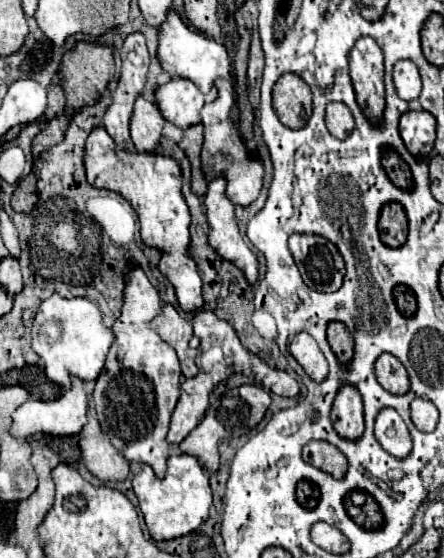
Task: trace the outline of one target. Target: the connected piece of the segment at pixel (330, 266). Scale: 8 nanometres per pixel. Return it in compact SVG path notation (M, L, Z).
M293 234L289 250L305 284L319 292L335 292L343 284L345 262L333 242L317 234Z

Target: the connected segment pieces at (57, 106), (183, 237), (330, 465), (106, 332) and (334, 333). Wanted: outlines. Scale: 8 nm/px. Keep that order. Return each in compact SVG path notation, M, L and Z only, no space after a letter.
M51 84L47 88L47 98L49 98L49 104L47 104L47 110L43 116L45 116L45 120L51 120L63 112L63 106L65 106L63 88L59 84Z
M93 128L85 144L85 172L89 184L107 188L121 194L133 210L139 214L141 236L147 246L155 246L163 252L159 262L161 274L173 284L179 308L185 312L197 312L203 306L201 276L195 262L187 256L189 246L189 208L181 194L181 168L171 156L119 150L105 128Z
M313 440L305 444L303 460L335 478L343 478L347 472L347 458L327 440Z
M51 294L39 304L31 324L31 348L43 358L47 378L63 388L71 386L71 376L97 380L113 340L113 332L101 322L99 308L87 298L63 298L59 294Z
M331 322L327 326L327 340L341 364L349 364L353 358L353 336L343 322Z

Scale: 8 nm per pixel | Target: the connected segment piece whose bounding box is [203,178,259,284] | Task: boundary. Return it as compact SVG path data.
M223 178L211 180L211 182L209 182L209 188L207 188L207 194L205 194L205 198L203 198L203 204L207 206L209 244L211 244L211 248L213 248L223 260L235 264L235 266L245 274L245 280L247 280L249 284L255 284L257 274L259 274L259 272L257 272L257 258L255 258L255 254L251 252L251 248L243 242L243 238L241 238L241 234L239 234L237 220L235 220L235 214L233 214L235 206L227 200L227 196L225 196L225 186L227 186L227 182L225 182Z

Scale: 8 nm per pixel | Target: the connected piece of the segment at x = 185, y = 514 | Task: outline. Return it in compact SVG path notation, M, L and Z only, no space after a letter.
M177 454L169 458L165 480L159 480L153 470L143 464L141 472L133 478L133 492L139 500L139 510L143 512L153 540L173 540L197 530L207 520L211 508L209 472L197 462L197 458L189 454Z

